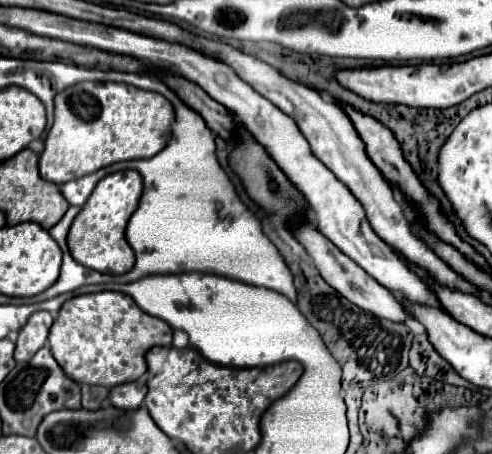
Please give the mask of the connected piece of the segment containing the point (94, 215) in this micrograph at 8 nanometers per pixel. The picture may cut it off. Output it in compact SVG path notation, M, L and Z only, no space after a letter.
M118 171L108 177L104 177L96 189L92 191L90 199L84 203L82 211L76 215L70 235L68 235L68 247L76 261L82 265L108 273L108 275L124 275L134 267L134 249L126 241L126 225L132 213L138 207L142 195L142 177L138 171Z

